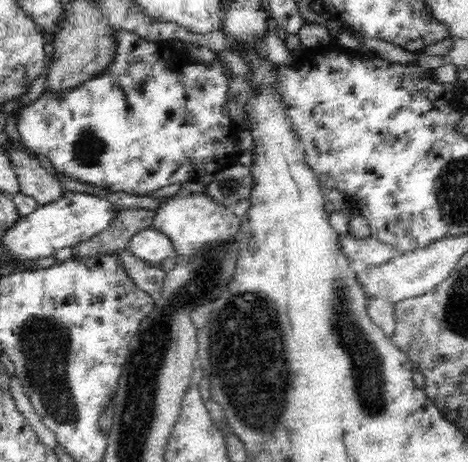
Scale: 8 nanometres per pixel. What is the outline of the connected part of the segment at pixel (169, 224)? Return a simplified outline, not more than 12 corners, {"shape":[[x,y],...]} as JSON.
{"shape":[[205,193],[160,204],[152,228],[177,255],[232,237],[242,219]]}

